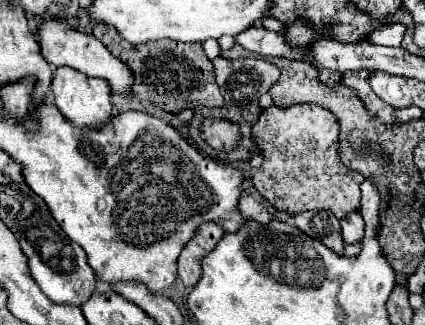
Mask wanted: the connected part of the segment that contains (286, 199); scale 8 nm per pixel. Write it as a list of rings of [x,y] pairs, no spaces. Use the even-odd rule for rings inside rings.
[[[293,105],[293,107],[267,107],[263,109],[259,121],[253,127],[255,143],[263,149],[265,159],[259,171],[253,175],[255,189],[277,209],[285,211],[289,215],[297,215],[301,211],[309,209],[327,209],[337,219],[347,217],[351,211],[357,211],[361,207],[361,189],[363,175],[349,169],[345,163],[341,163],[341,149],[339,149],[339,123],[331,115],[331,111],[321,109],[319,105]]]

